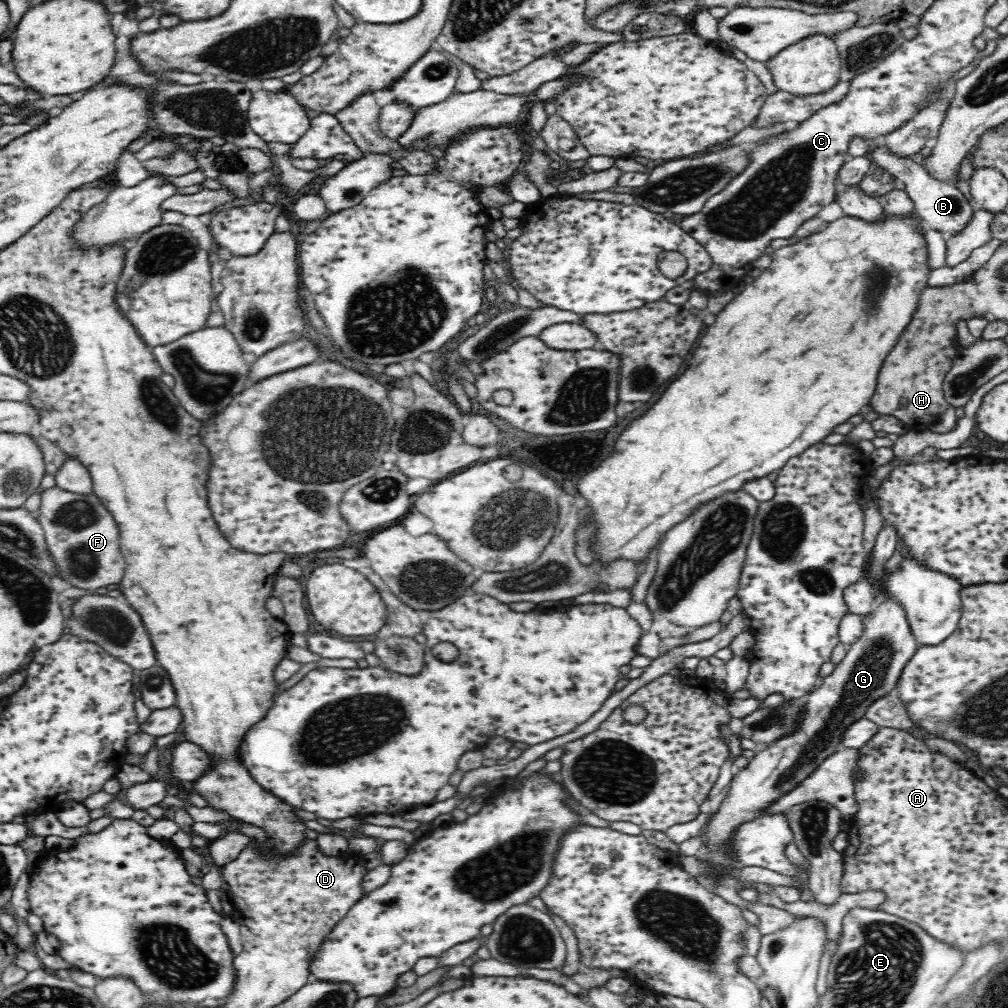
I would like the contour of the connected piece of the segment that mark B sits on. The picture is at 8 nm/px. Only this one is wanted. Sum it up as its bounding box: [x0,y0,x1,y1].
[870,144,974,236]

